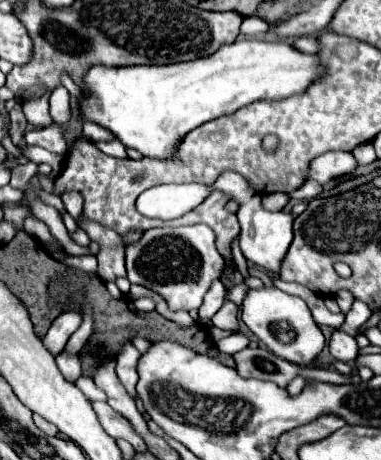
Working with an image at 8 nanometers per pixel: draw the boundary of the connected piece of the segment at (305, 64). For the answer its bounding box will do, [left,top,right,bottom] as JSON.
[82,39,322,159]

